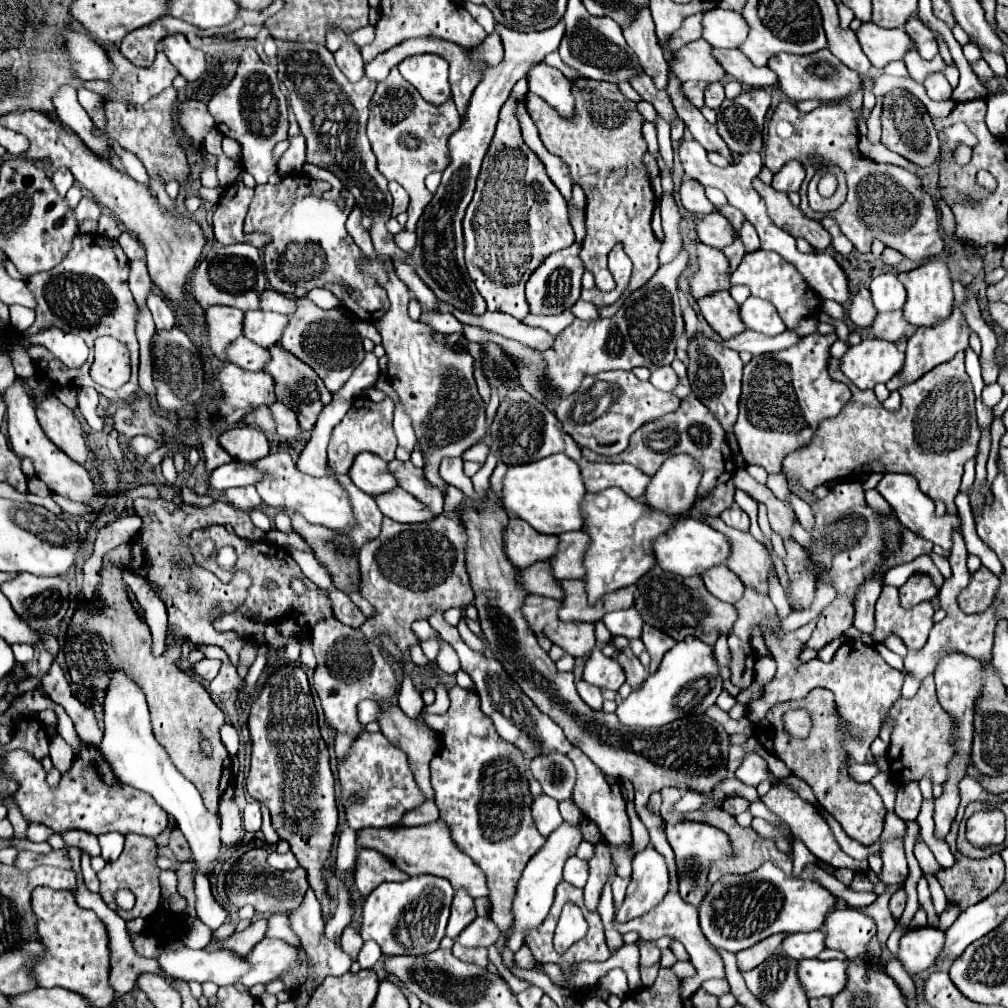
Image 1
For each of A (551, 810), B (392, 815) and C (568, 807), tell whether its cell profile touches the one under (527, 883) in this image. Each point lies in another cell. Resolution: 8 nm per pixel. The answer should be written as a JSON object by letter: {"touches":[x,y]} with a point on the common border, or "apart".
{"A":{"touches":[553,830]},"B":"apart","C":{"touches":[571,823]}}

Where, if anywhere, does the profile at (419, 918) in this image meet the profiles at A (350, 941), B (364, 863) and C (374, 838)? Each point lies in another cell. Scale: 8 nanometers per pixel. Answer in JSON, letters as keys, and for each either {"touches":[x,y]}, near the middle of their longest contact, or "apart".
{"A":{"touches":[360,935]},"B":{"touches":[384,882]},"C":{"touches":[437,876]}}

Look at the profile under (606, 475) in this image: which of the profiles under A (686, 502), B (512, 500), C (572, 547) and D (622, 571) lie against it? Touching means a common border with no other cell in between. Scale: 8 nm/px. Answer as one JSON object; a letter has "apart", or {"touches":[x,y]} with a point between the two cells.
{"A":{"touches":[646,486]},"B":{"touches":[581,476]},"C":"apart","D":{"touches":[616,487]}}

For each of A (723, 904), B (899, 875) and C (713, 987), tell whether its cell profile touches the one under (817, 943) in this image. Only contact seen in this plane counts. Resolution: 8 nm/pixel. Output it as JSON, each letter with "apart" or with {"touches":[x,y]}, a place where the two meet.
{"A":{"touches":[803,932]},"B":"apart","C":"apart"}

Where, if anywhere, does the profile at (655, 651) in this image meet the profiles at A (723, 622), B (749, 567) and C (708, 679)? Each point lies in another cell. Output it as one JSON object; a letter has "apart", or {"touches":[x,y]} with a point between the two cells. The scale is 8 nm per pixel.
{"A":{"touches":[664,632]},"B":"apart","C":{"touches":[662,658]}}

